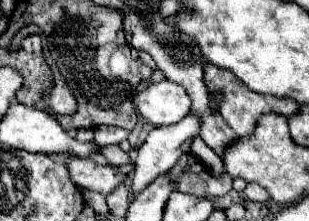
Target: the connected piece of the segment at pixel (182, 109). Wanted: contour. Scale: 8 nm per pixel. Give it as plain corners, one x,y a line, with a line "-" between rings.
160,81
136,97
138,113
154,127
172,125
190,113
190,99
178,83

